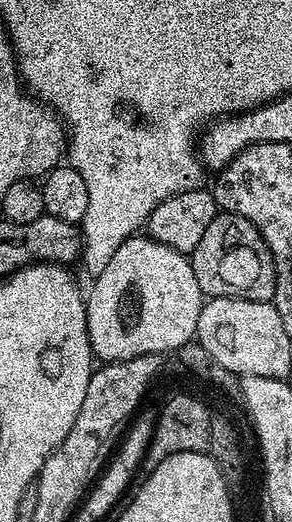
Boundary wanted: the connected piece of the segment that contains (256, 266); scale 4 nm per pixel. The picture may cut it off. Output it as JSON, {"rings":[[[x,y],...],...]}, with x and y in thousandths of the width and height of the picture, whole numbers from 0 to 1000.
{"rings":[[[750,408],[712,431],[685,469],[644,490],[658,508],[658,523],[671,523],[671,546],[685,546],[695,567],[723,573],[846,573],[918,580],[938,569],[938,494],[877,431],[818,412]]]}

